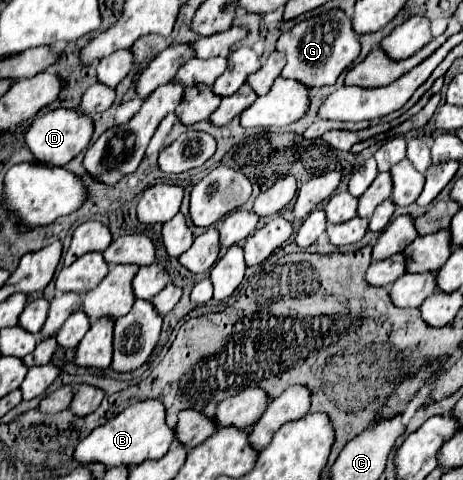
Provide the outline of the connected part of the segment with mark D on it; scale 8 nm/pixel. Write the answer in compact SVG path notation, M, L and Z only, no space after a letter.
M59 108L35 118L23 138L25 138L25 146L33 152L35 162L45 166L65 166L81 150L87 148L91 136L93 136L93 120L89 116L79 114L77 110Z

